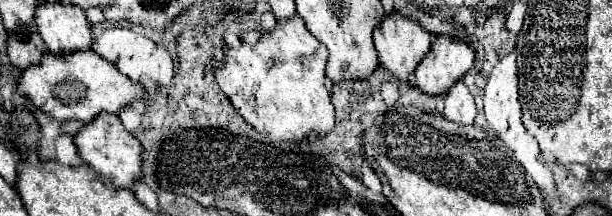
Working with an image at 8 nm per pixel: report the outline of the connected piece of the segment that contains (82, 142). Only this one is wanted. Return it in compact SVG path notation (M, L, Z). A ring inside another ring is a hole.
M111 113L97 115L89 125L83 125L75 133L73 141L81 159L87 165L91 165L97 173L111 179L115 187L129 189L141 177L141 145L133 139L129 131L123 129L117 115L111 115Z

